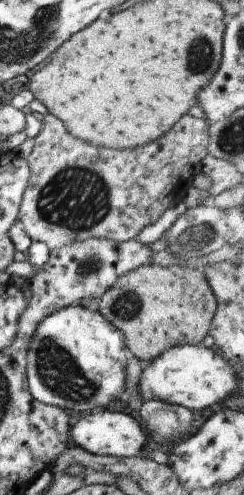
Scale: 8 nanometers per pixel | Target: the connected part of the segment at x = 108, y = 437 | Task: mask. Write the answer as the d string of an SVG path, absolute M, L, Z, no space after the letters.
M102 410L96 414L76 416L70 428L71 441L76 447L82 448L94 455L112 456L118 458L134 457L146 444L150 443L148 434L134 418L124 412L109 412Z

